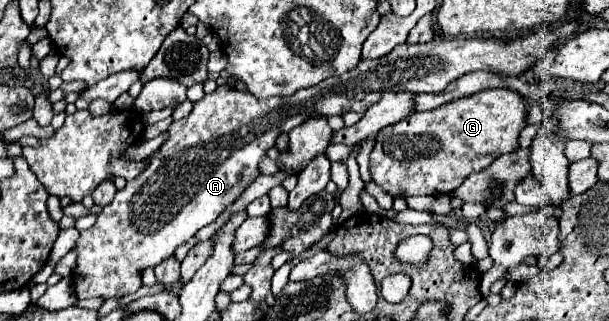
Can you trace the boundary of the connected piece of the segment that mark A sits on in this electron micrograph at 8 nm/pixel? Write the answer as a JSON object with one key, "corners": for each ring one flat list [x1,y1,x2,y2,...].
{"corners":[[570,20,564,22,558,28,538,28,522,36,514,36,510,40,506,38,452,38,452,40,432,40,426,44,398,44,392,52,388,52,382,58,376,60,360,60,358,66,346,74,326,78,318,86,310,86,304,90,298,90,292,96,276,96,276,98,254,98,250,92,230,90,226,86,218,86,214,94,204,96,194,104,194,110,190,116,172,122,168,128,170,138,166,144,158,148,158,152,148,160,146,170,126,182,124,190,118,190,114,200,104,206,102,214,98,216,96,224,84,232,80,232,80,238,74,246,78,252,78,266,74,270,74,290,80,300,84,298,120,298,126,294,136,292,142,284,142,272,148,266,156,266,158,262,174,256,174,250,190,240,200,228,206,224,212,224,230,202,234,202,236,196,248,188,256,176,258,176,258,160,266,156,266,150,274,146,276,138,282,132,292,130,300,122,304,122,310,114,326,114,336,116,344,112,364,112,370,108,382,94,390,90,410,90,410,92,442,92,452,80,474,72,474,70,486,70,486,72,498,72,508,76,520,76,528,68,542,60,548,52,558,48,560,42,566,42,570,36,574,36,580,28,582,20]]}

